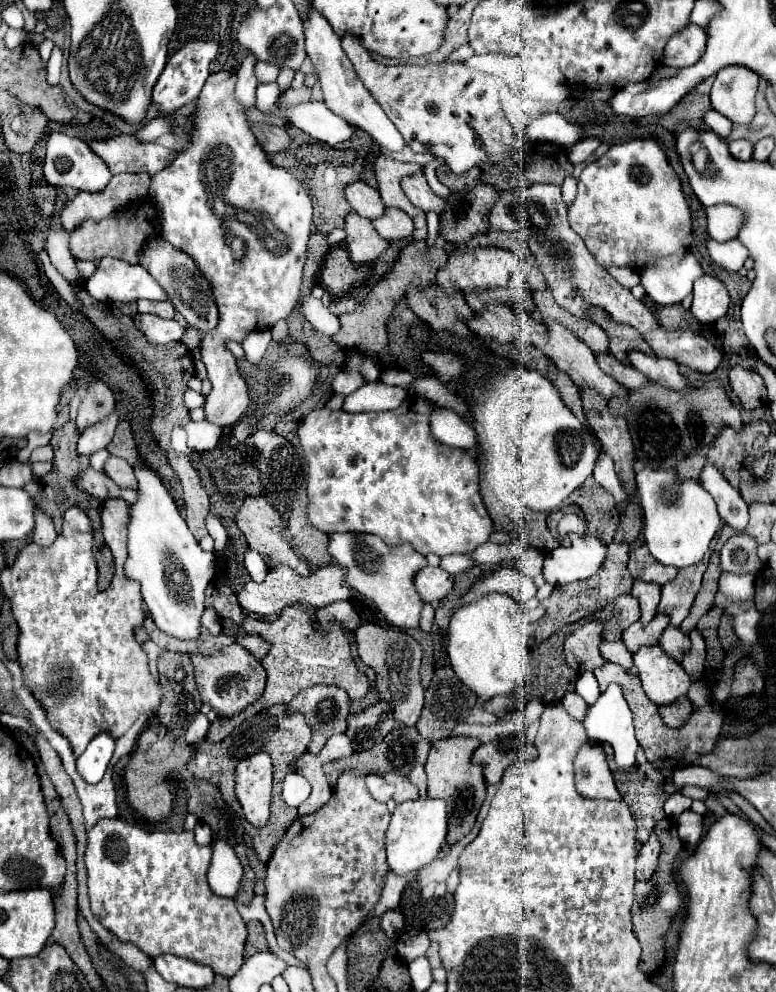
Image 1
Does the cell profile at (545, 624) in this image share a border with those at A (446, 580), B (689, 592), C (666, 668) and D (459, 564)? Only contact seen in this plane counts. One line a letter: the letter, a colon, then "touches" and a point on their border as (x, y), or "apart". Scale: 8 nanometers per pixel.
A: apart
B: apart
C: apart
D: apart

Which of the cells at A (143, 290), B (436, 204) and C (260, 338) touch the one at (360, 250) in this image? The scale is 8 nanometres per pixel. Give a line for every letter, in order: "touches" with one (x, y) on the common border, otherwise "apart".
A: apart
B: apart
C: apart

